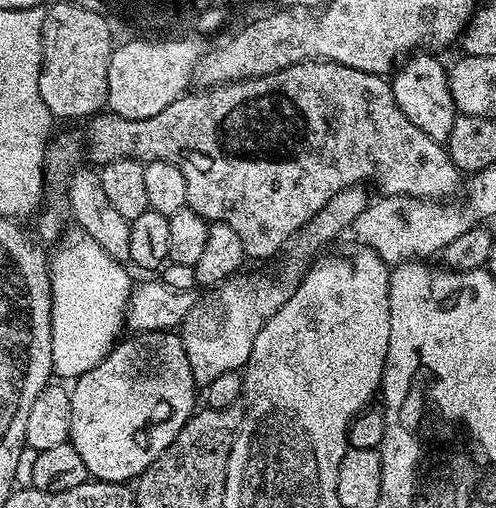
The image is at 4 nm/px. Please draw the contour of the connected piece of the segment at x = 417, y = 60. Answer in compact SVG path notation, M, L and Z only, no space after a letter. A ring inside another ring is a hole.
M414 52L405 59L402 71L399 69L393 75L392 85L394 99L404 116L424 132L433 142L445 144L452 132L452 124L459 113L454 108L454 101L450 92L450 75L447 67L437 62L435 55L430 52ZM398 74L398 75L397 75ZM395 77L395 78L394 78Z

